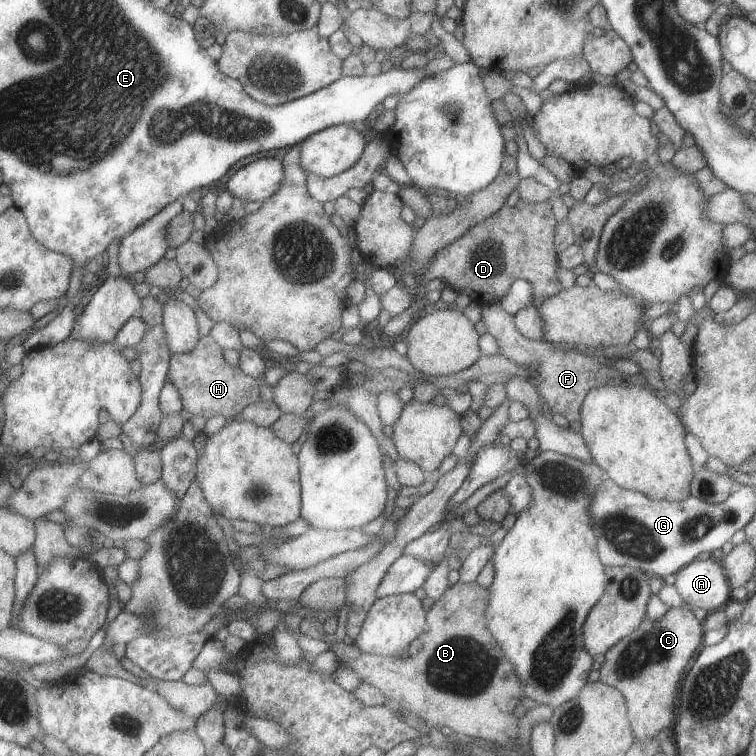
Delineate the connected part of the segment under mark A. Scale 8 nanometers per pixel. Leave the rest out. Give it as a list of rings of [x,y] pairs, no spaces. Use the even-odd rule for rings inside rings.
[[[712,556],[706,560],[696,558],[683,566],[676,573],[674,585],[691,610],[704,608],[712,613],[732,600],[725,568]]]

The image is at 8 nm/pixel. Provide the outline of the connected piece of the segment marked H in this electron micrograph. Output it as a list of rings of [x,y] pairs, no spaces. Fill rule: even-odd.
[[[210,334],[203,337],[198,348],[192,352],[173,354],[169,378],[180,389],[188,412],[209,420],[223,414],[231,421],[242,417],[250,405],[275,400],[276,386],[268,384],[265,375],[256,378],[248,374],[241,366],[234,366],[223,356],[223,351],[223,346]]]

